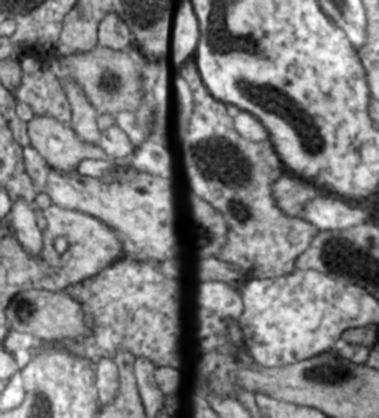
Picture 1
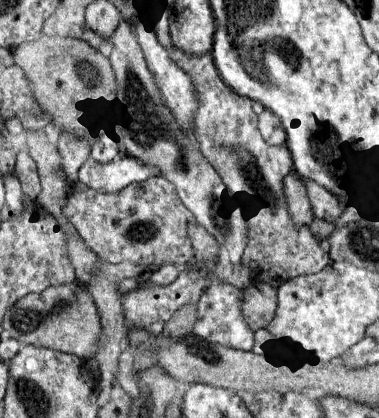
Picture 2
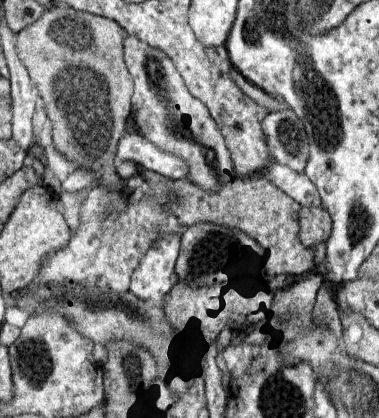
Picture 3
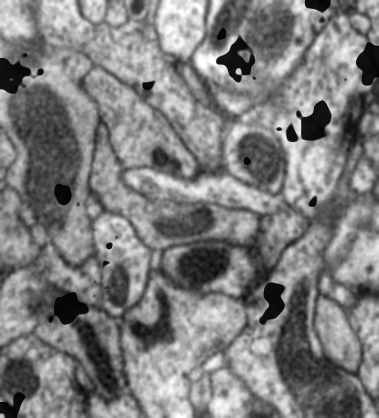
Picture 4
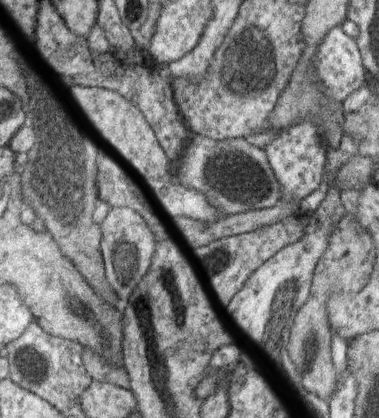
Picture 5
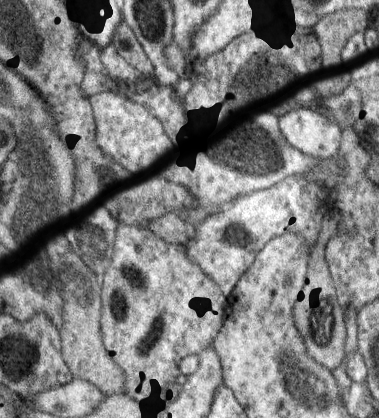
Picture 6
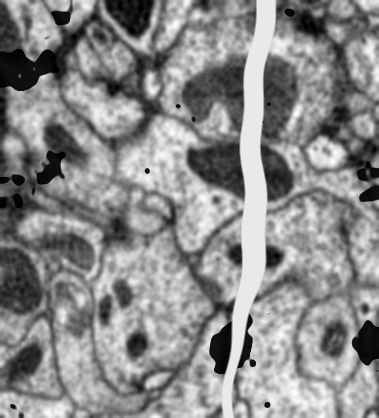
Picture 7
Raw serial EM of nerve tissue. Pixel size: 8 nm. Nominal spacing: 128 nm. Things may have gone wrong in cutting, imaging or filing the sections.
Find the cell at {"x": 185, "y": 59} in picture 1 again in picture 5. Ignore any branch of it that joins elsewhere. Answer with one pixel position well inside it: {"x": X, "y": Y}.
{"x": 182, "y": 22}

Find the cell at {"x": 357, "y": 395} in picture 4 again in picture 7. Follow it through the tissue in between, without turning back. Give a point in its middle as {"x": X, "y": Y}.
{"x": 296, "y": 416}

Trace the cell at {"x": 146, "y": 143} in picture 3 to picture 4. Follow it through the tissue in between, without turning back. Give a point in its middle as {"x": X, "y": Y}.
{"x": 221, "y": 188}

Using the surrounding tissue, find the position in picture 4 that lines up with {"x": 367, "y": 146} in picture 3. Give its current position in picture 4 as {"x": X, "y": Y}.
{"x": 339, "y": 157}

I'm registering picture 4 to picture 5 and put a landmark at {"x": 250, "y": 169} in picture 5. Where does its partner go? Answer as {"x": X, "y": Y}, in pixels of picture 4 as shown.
{"x": 268, "y": 155}

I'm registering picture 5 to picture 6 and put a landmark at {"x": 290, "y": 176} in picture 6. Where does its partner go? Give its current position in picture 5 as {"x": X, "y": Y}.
{"x": 284, "y": 204}

